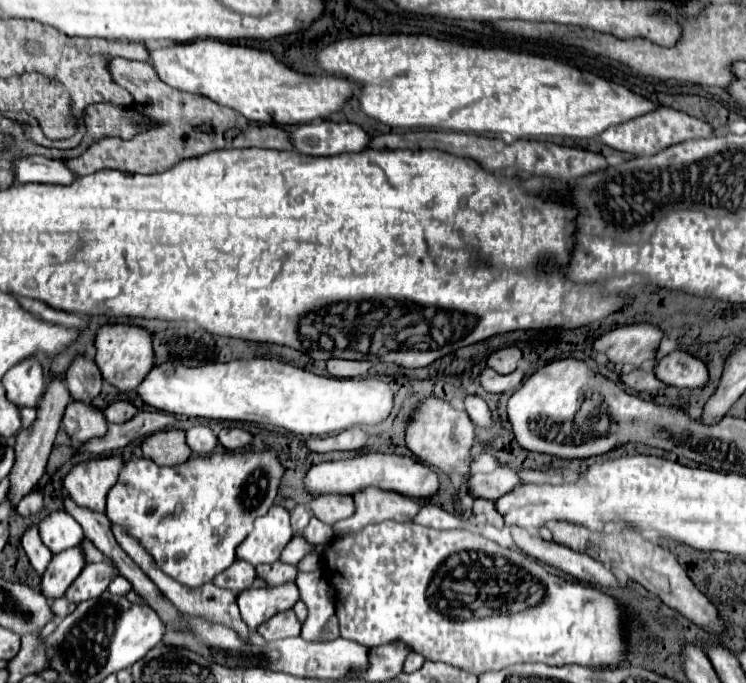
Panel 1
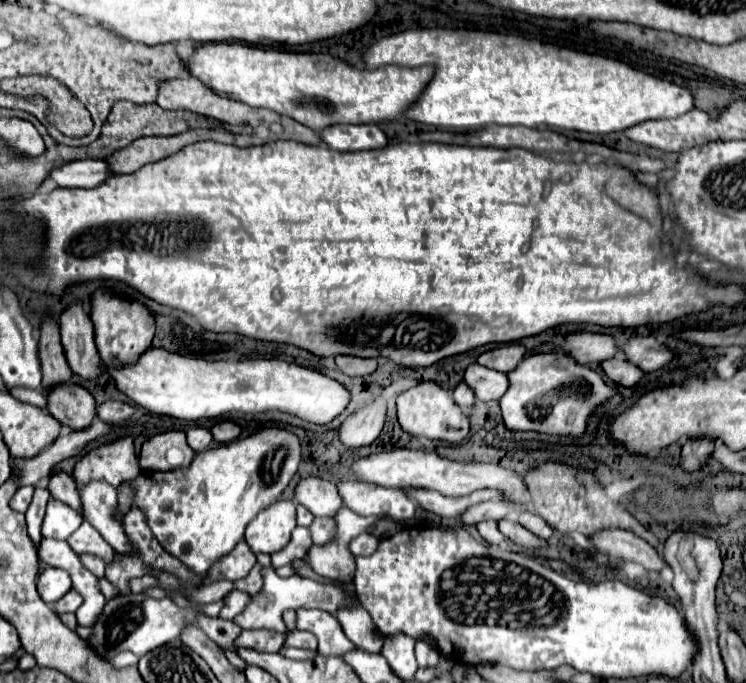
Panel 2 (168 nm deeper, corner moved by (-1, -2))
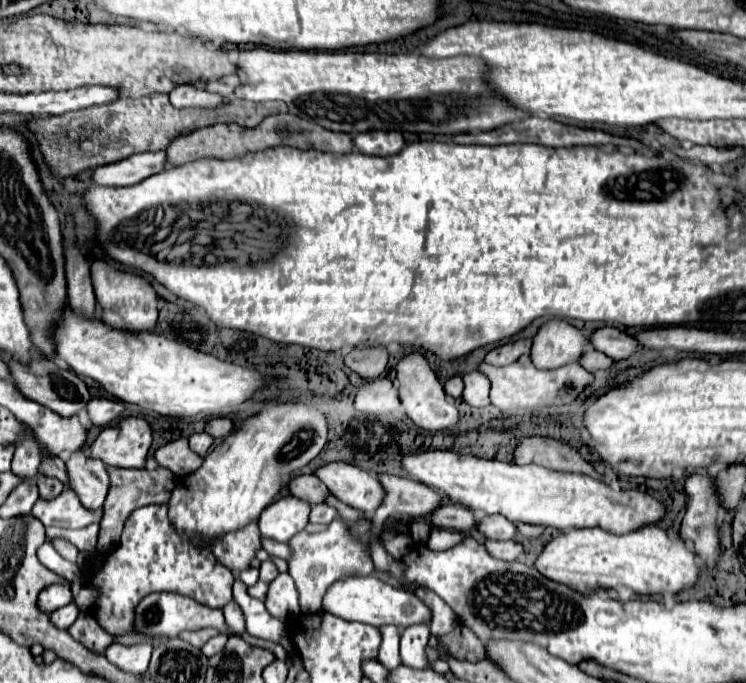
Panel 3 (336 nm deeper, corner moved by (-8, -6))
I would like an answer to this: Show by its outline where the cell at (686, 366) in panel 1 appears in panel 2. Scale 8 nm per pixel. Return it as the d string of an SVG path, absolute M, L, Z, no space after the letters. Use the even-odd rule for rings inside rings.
M653 336L627 338L627 342L621 346L621 350L623 350L623 356L631 364L639 366L643 372L659 370L673 358L673 352L665 344L659 344Z

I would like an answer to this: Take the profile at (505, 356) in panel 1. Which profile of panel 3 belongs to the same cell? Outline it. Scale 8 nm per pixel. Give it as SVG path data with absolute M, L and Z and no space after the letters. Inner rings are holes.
M520 338L516 342L508 342L504 346L498 346L494 350L490 350L486 354L486 362L494 364L494 366L506 366L512 364L514 360L518 360L524 354L530 354L532 348L532 340L530 338Z

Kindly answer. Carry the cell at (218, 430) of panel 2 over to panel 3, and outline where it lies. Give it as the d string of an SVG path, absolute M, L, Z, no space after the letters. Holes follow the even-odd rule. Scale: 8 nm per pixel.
M216 418L206 424L206 432L214 438L226 438L230 432L234 432L234 424L228 418Z

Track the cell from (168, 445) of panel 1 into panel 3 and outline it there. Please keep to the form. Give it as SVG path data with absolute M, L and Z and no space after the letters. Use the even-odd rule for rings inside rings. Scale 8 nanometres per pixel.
M178 438L174 442L168 442L168 444L160 446L154 452L154 458L162 468L168 468L178 478L186 476L186 474L192 474L202 464L202 458L196 452L190 450L186 438Z

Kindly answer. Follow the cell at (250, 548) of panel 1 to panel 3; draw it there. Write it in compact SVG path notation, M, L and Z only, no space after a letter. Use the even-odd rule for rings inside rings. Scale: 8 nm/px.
M286 496L264 508L258 526L264 538L288 542L290 538L304 530L304 526L308 524L308 514L310 514L308 502L298 500L294 496Z

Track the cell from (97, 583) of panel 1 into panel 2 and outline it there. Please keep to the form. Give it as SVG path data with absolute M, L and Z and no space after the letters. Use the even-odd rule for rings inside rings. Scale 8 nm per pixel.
M69 590L61 600L57 600L55 602L55 612L57 614L65 614L65 612L75 612L79 606L81 606L81 602L83 602L83 598L79 596L79 592L75 592L75 590Z

